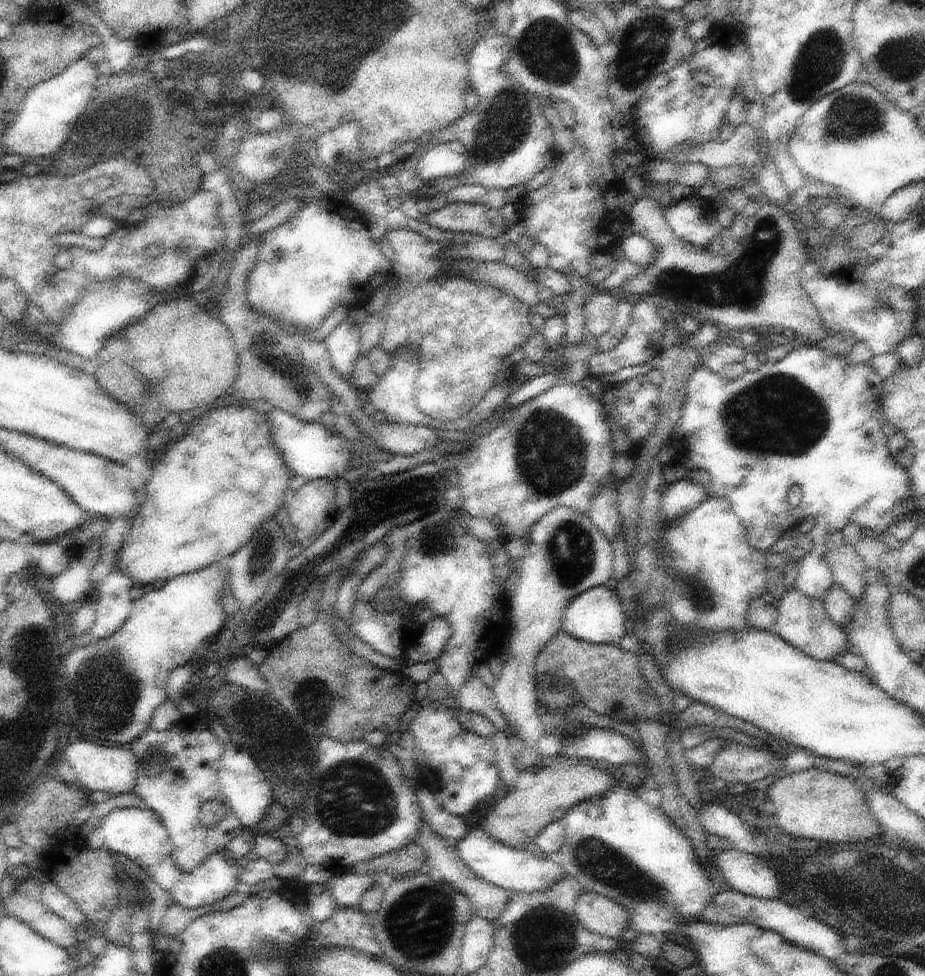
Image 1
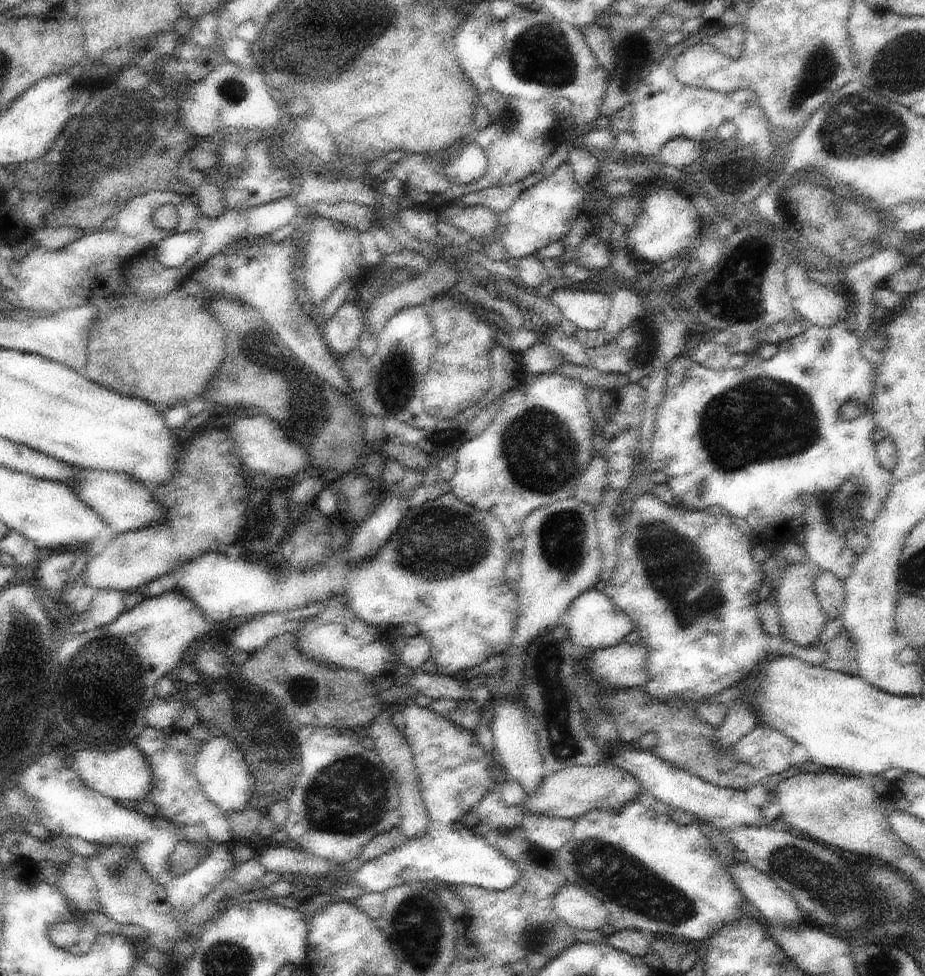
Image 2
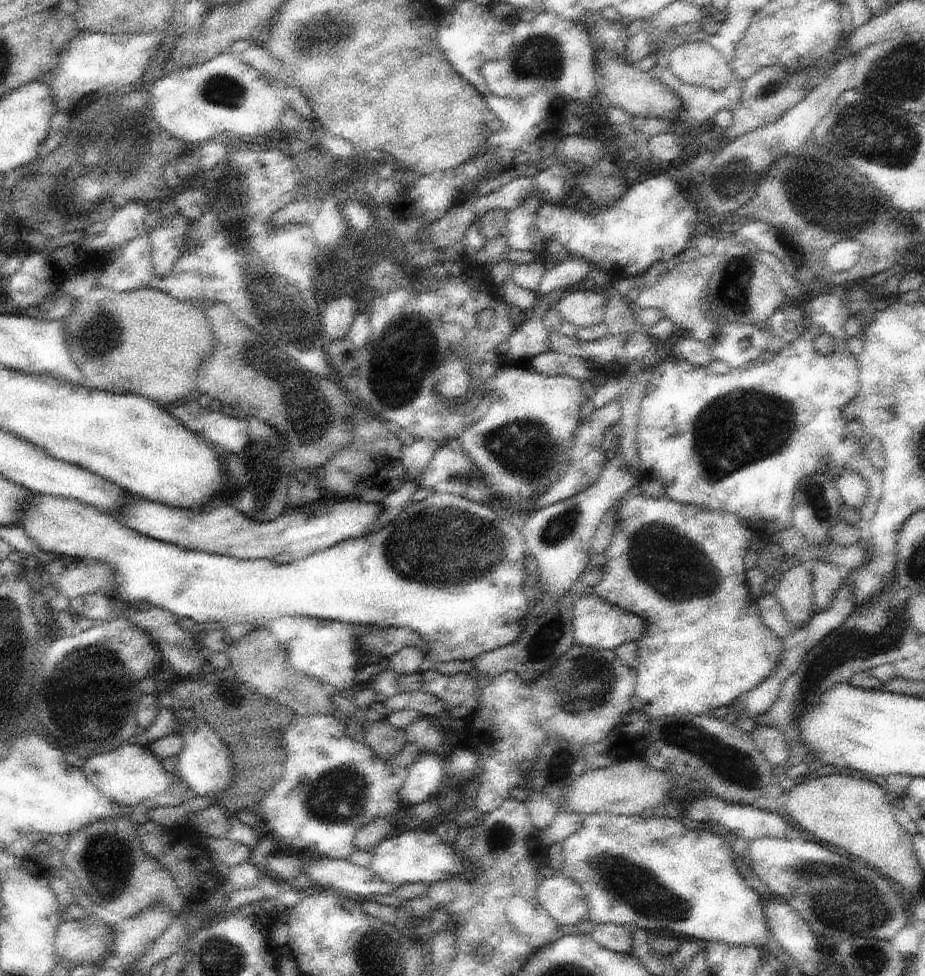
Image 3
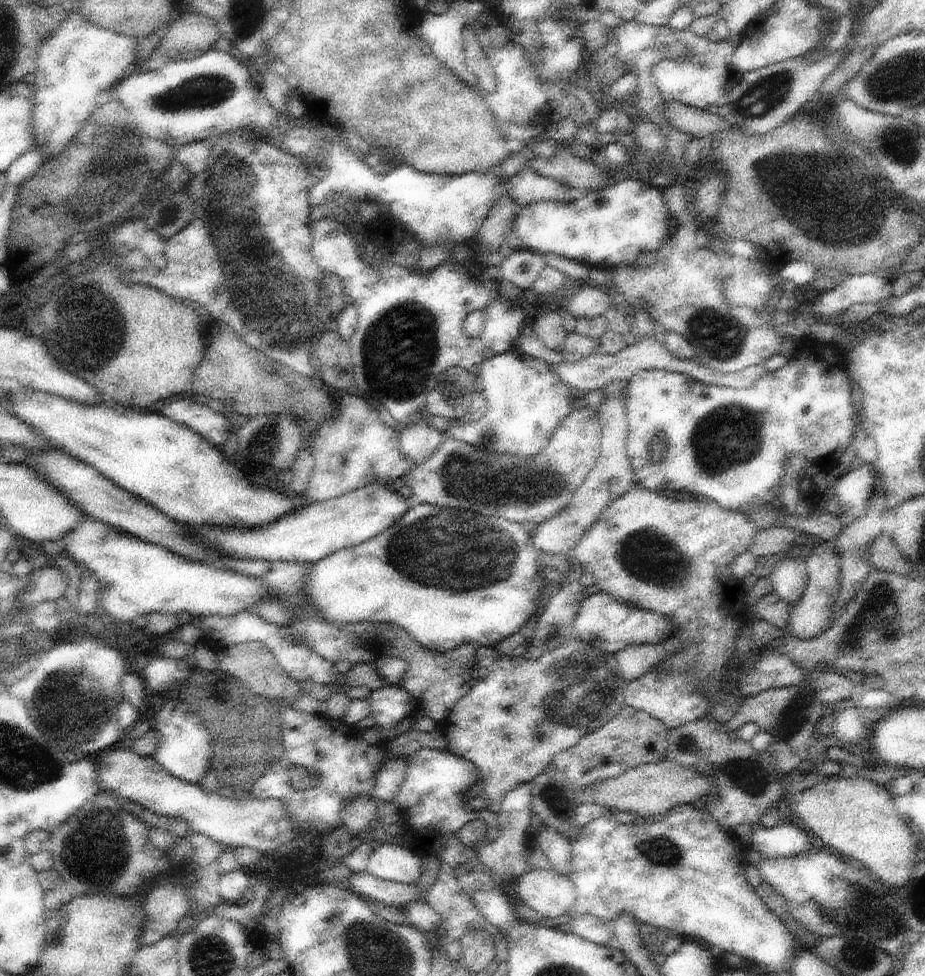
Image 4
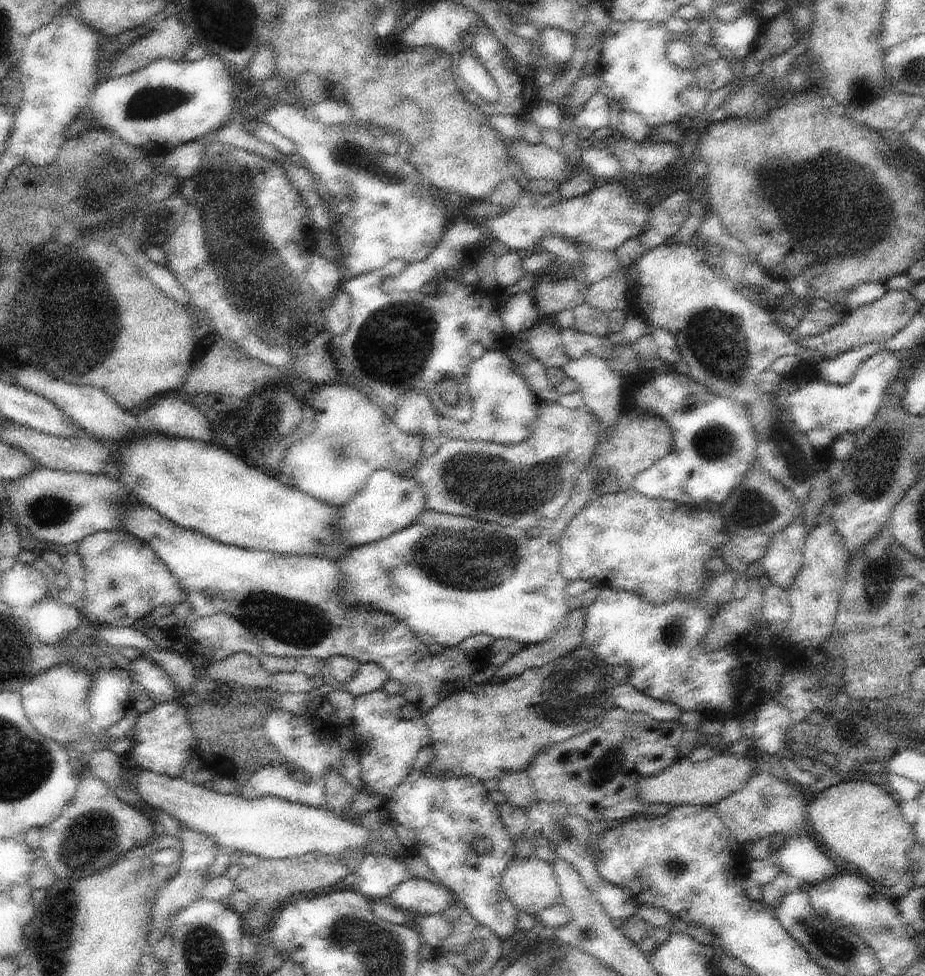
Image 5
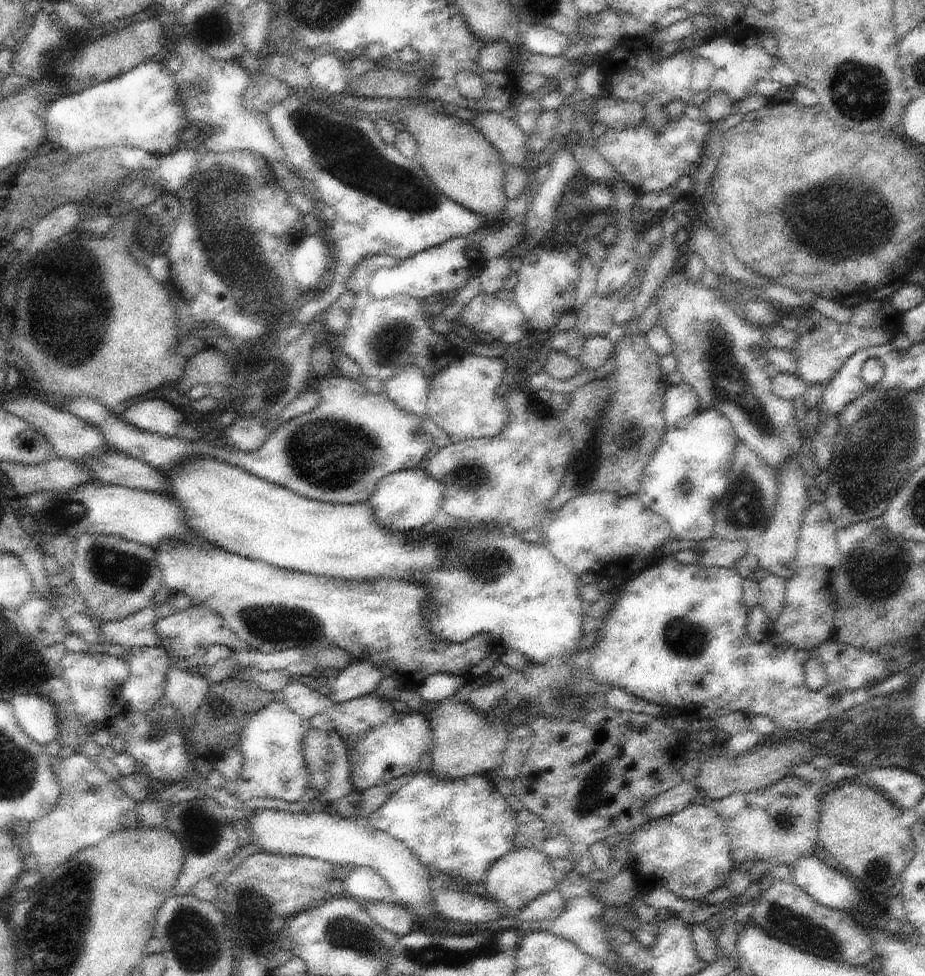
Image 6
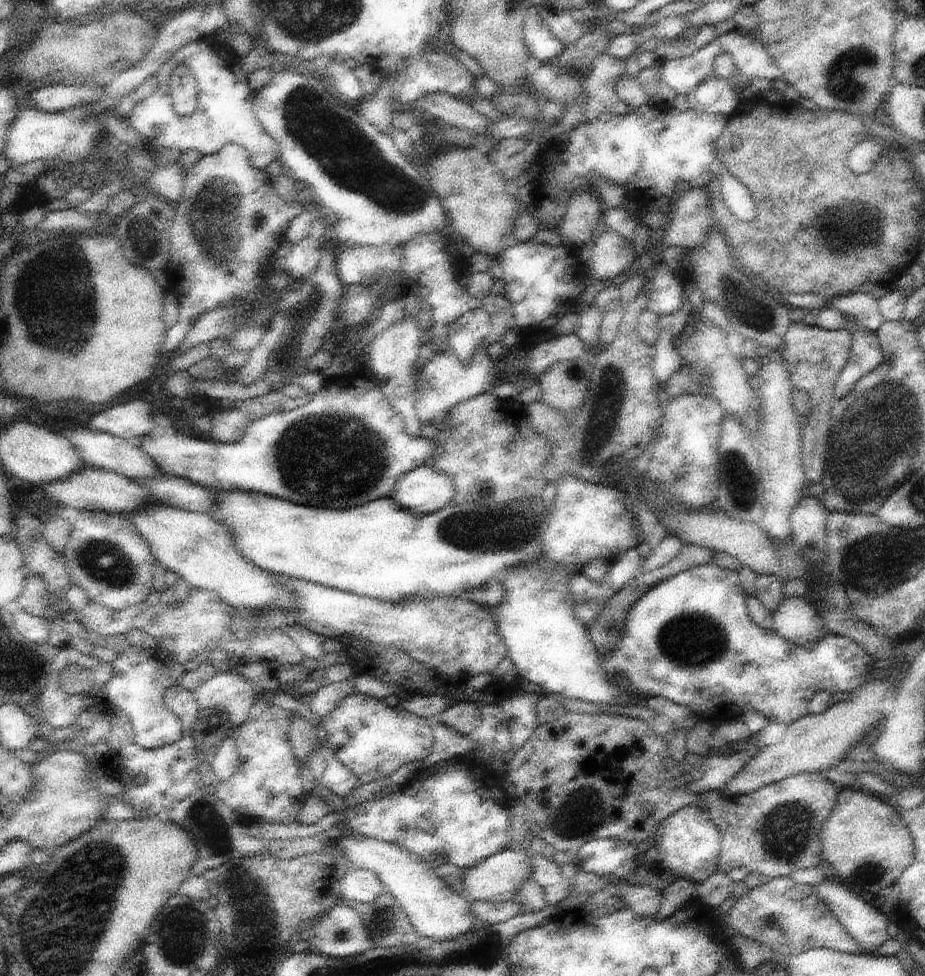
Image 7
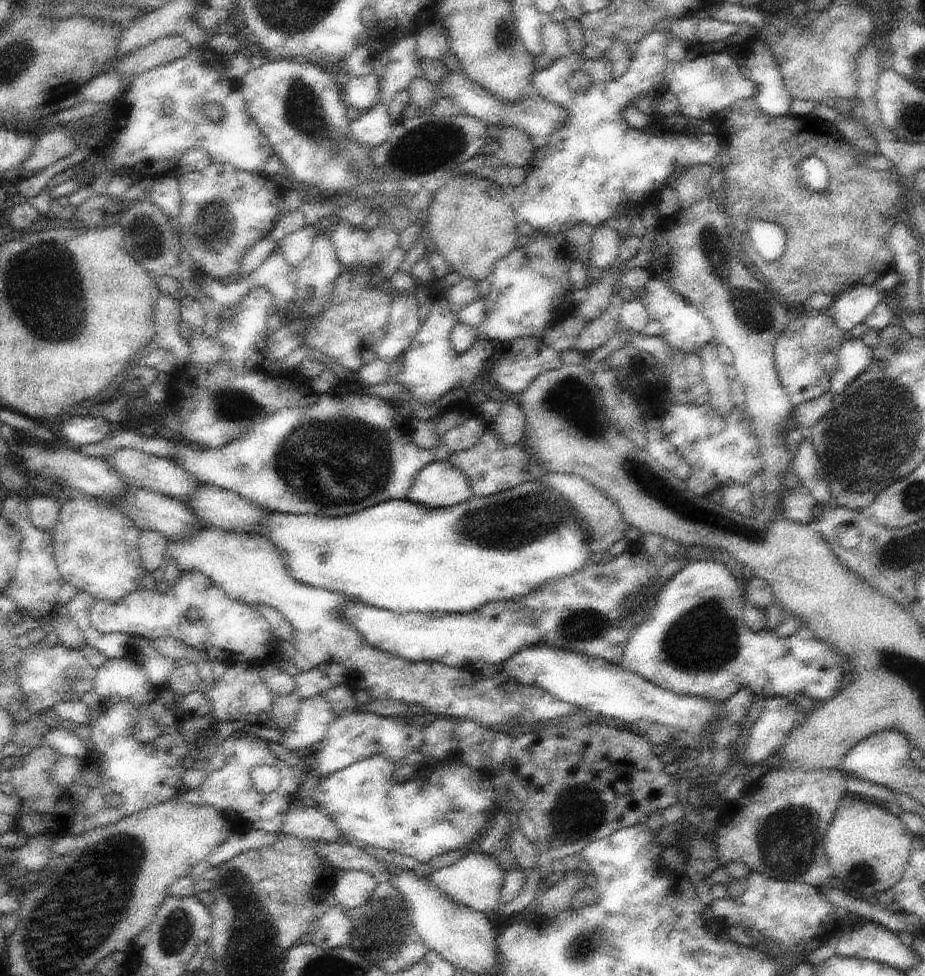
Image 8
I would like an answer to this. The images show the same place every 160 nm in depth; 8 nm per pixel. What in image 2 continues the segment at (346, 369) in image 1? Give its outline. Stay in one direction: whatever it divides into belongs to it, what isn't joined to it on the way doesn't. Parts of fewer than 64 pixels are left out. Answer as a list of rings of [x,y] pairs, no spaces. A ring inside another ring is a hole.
[[[353,300],[342,304],[328,323],[322,325],[325,342],[336,358],[358,349],[365,320],[365,309]]]

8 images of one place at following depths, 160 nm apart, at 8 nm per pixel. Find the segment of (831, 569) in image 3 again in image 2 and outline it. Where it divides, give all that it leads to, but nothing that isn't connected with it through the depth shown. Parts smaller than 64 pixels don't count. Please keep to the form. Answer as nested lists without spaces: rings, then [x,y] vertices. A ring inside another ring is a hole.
[[[821,570],[815,578],[815,592],[827,618],[842,616],[845,608],[845,582],[836,574]]]

